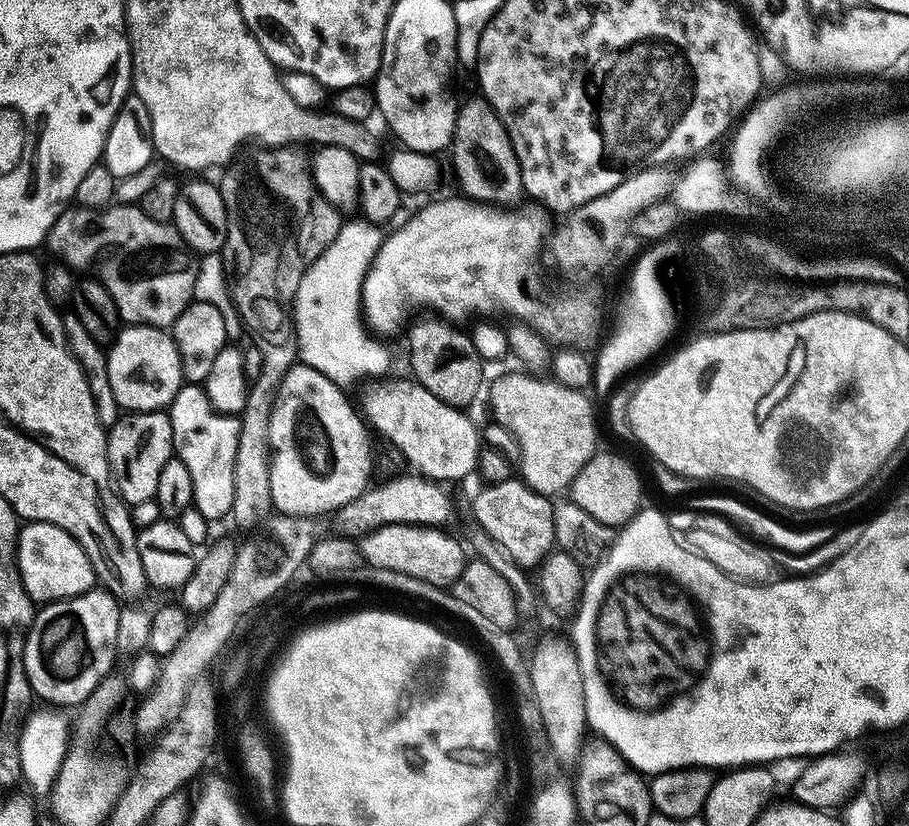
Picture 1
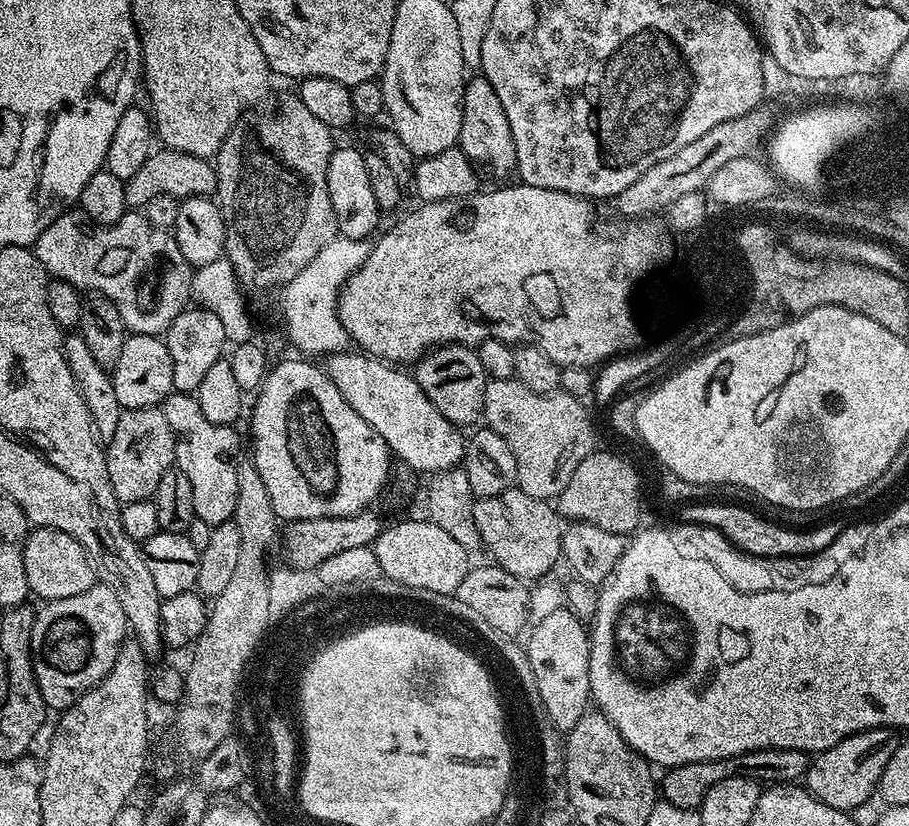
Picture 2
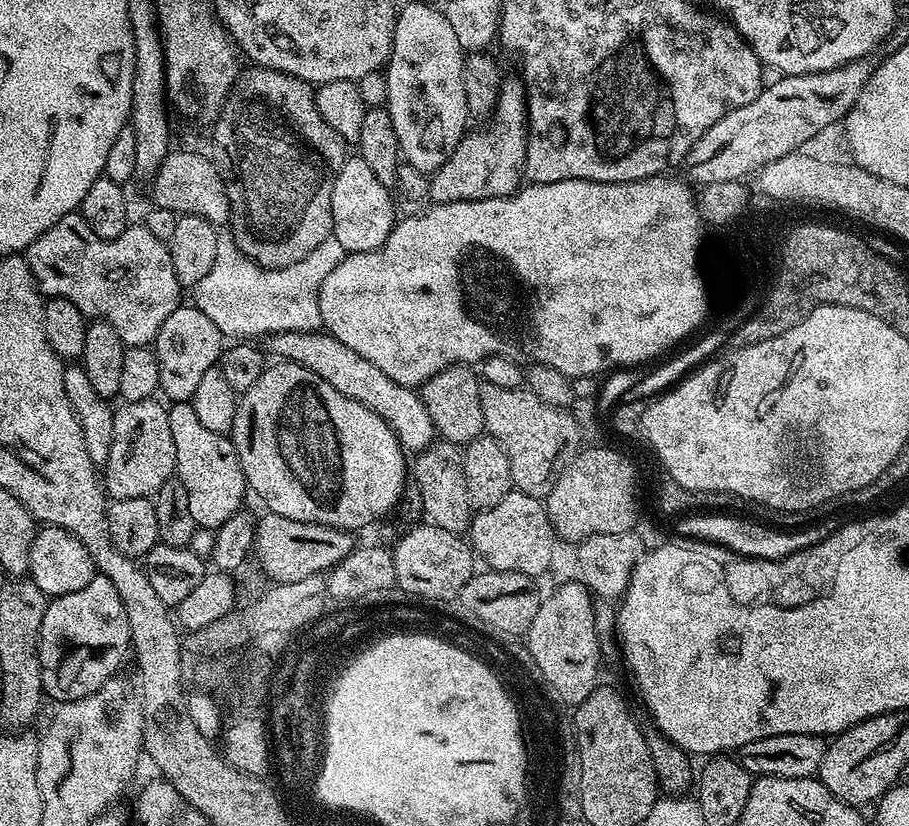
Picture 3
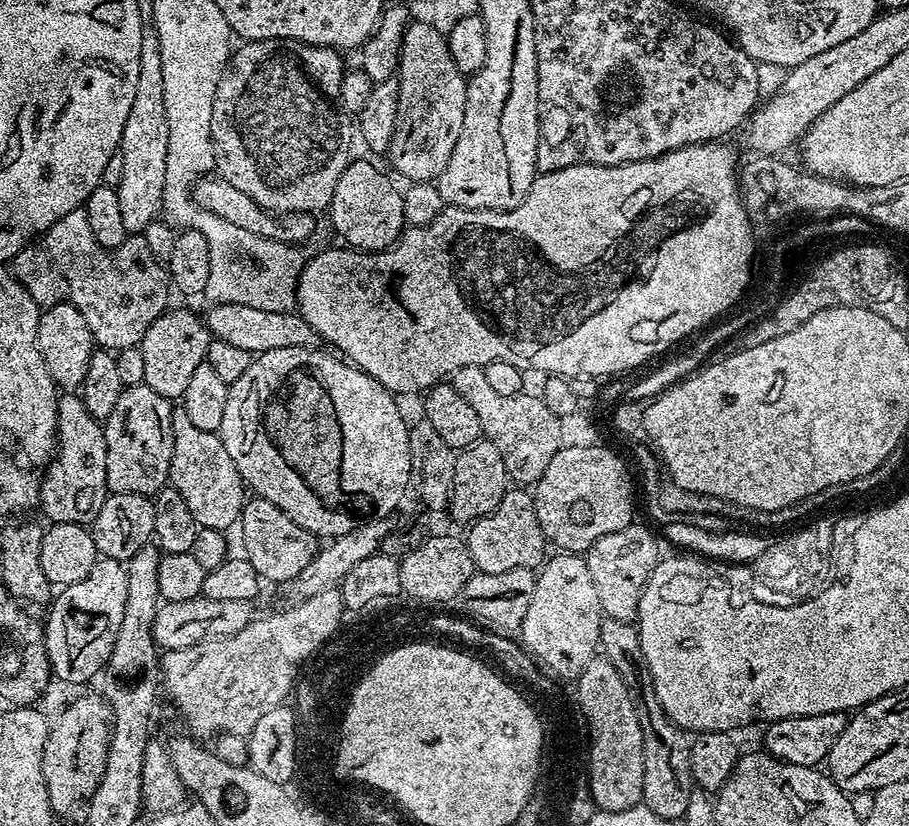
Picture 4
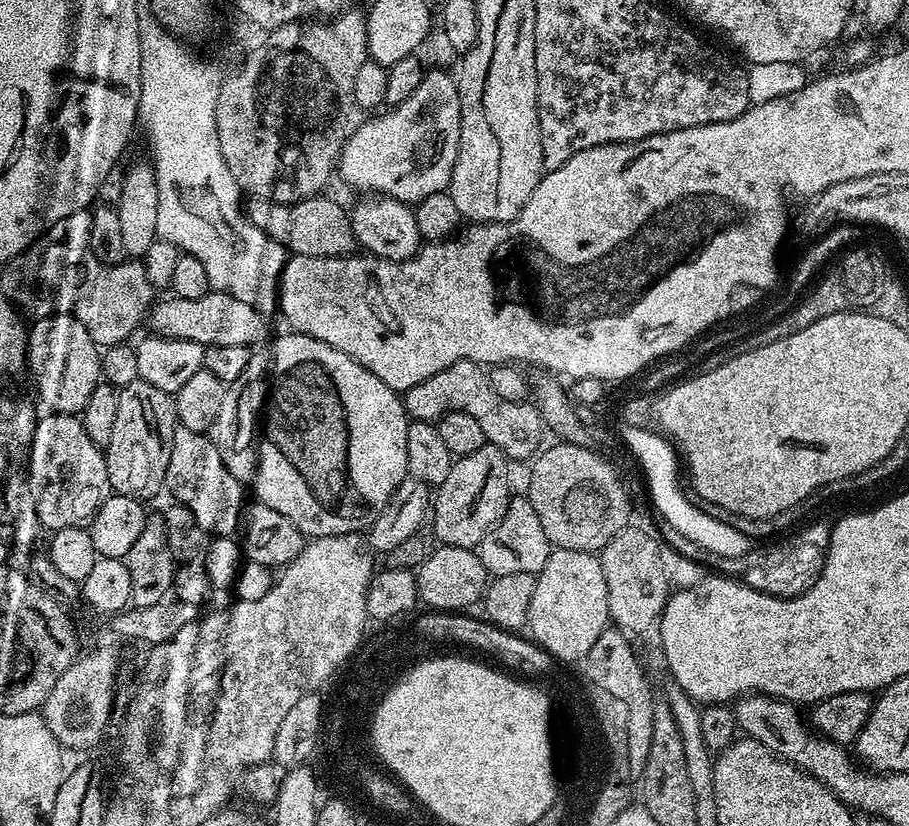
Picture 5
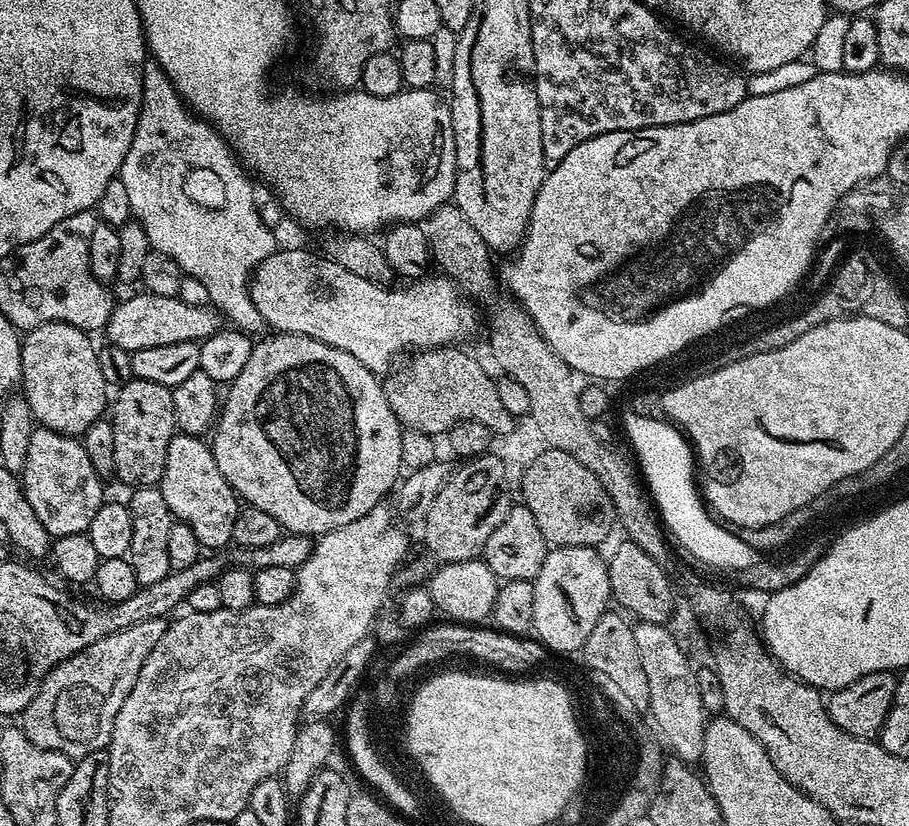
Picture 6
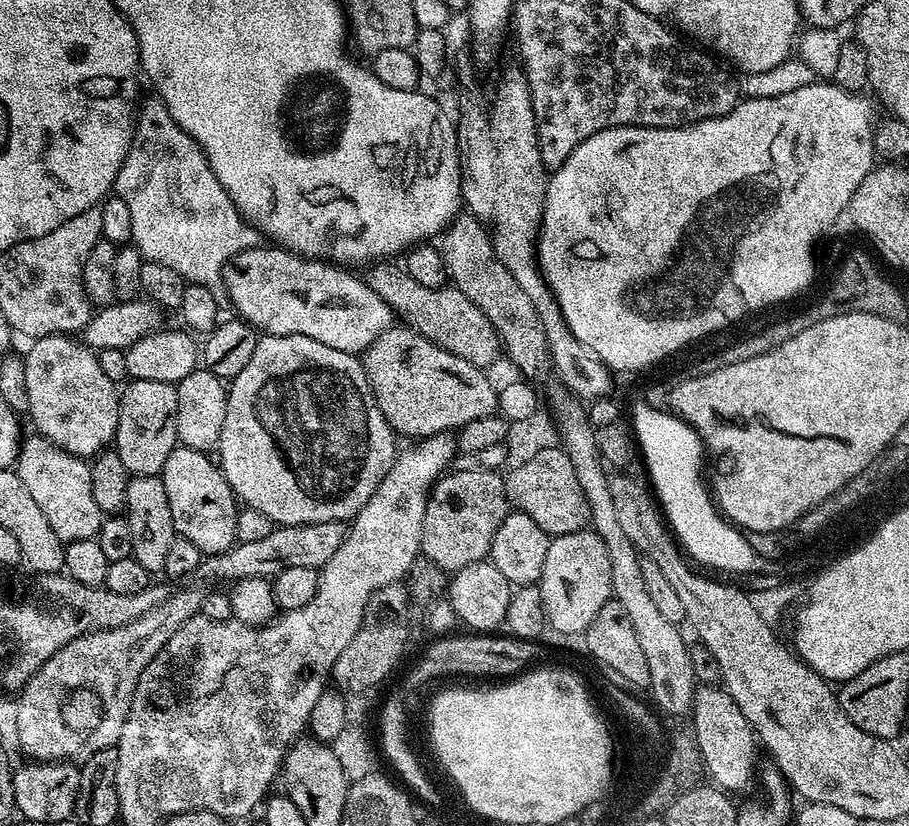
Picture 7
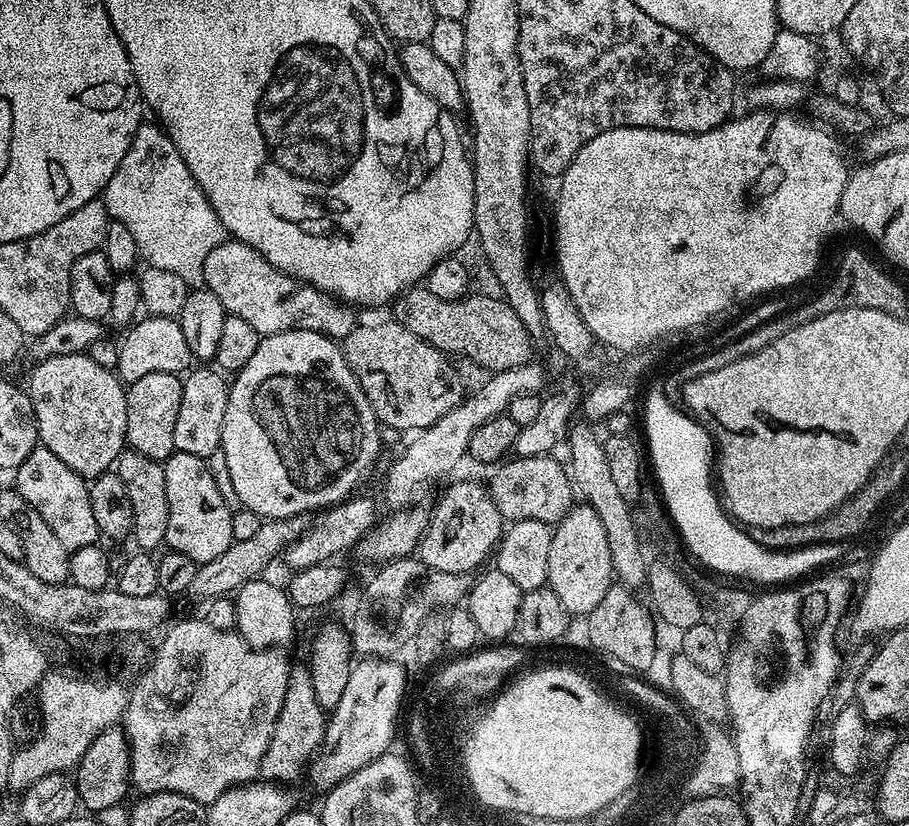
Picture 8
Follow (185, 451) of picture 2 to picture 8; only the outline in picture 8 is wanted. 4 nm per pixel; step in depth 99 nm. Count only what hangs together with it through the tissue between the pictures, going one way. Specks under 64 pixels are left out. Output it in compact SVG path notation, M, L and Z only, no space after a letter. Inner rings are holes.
M173 451L167 460L163 461L166 474L166 502L168 503L168 521L166 522L166 538L164 544L178 554L186 554L195 564L205 564L218 558L218 554L226 554L232 544L232 514L228 508L228 500L220 489L214 473L208 469L209 461L202 456Z

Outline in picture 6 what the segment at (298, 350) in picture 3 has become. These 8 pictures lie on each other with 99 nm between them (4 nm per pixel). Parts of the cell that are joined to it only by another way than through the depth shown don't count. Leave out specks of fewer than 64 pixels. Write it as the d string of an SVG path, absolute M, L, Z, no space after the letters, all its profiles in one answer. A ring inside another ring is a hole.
M143 290L137 296L124 300L113 307L106 325L107 343L122 346L122 350L134 353L150 346L170 346L174 342L197 342L210 338L221 331L222 316L215 307L187 304L179 296L162 298L162 294L150 294Z

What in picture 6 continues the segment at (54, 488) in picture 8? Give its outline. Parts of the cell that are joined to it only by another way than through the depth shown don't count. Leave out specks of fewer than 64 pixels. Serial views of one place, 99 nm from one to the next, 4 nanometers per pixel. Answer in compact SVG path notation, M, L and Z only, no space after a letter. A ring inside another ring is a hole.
M43 426L33 427L22 473L24 497L34 506L38 522L55 538L87 533L101 504L105 503L102 477L94 470L83 443Z

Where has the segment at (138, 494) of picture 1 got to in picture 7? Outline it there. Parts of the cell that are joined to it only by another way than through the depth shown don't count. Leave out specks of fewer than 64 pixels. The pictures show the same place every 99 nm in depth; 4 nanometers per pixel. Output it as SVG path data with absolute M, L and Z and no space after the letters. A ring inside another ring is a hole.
M132 380L119 393L119 398L120 409L118 410L114 451L120 455L122 466L126 466L126 470L132 476L160 476L166 466L166 458L170 458L170 454L178 446L176 386L166 382Z

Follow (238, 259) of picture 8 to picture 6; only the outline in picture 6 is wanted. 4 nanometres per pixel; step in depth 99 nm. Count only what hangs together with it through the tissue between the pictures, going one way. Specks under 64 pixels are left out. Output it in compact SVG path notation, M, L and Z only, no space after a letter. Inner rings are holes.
M292 248L289 252L276 250L271 256L257 264L250 276L250 293L252 302L258 308L263 323L269 329L280 334L308 336L348 352L362 366L366 366L374 374L384 374L389 371L392 359L407 348L411 350L427 350L455 345L456 340L468 336L476 324L476 312L467 304L459 288L443 274L425 275L419 280L411 281L408 288L392 288L381 286L374 281L352 274L323 255L311 256L300 248Z

